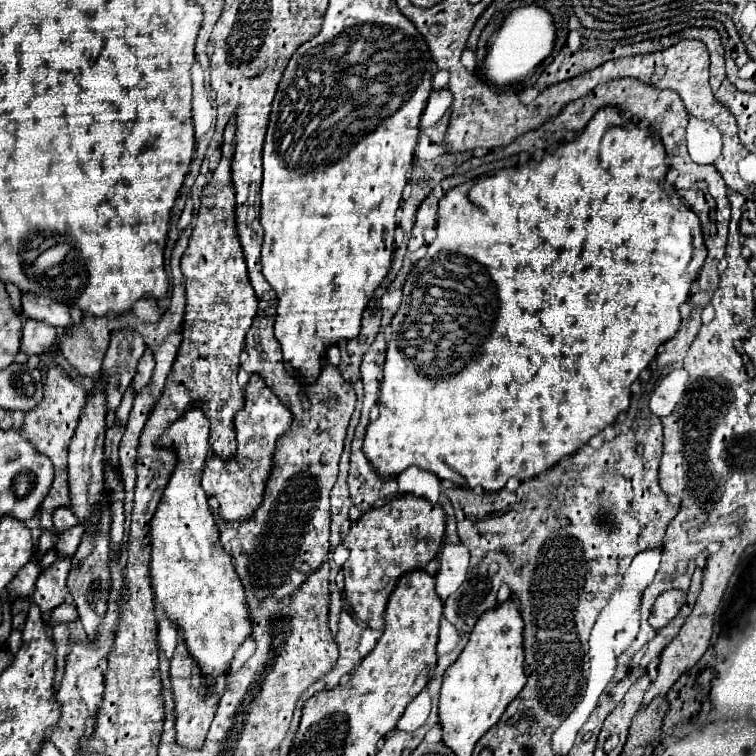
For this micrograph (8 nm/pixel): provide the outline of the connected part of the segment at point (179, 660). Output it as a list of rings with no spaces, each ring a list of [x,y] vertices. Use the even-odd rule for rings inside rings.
[[[178,640],[178,648],[174,652],[172,664],[170,664],[170,682],[172,682],[172,694],[174,694],[174,714],[176,714],[176,744],[182,748],[202,748],[210,722],[216,714],[218,706],[218,692],[212,690],[200,676],[200,670],[196,662],[188,656],[188,650],[184,646],[184,640]]]

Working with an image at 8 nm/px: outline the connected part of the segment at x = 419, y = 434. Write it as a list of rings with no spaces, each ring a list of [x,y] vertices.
[[[610,106],[600,108],[574,140],[562,142],[554,152],[546,152],[540,162],[530,160],[522,166],[502,168],[494,176],[482,176],[472,184],[460,184],[442,196],[436,224],[438,236],[428,244],[426,256],[410,270],[402,304],[394,316],[394,324],[390,324],[392,334],[378,400],[380,416],[368,424],[364,438],[364,454],[382,478],[416,466],[456,486],[466,484],[468,488],[496,492],[504,488],[512,476],[528,480],[554,466],[560,458],[574,454],[578,448],[586,446],[592,436],[612,426],[620,412],[628,410],[630,386],[656,358],[658,346],[678,332],[680,306],[688,300],[690,286],[706,258],[700,220],[678,198],[676,188],[666,182],[666,172],[666,152],[658,134],[624,120],[622,112]]]

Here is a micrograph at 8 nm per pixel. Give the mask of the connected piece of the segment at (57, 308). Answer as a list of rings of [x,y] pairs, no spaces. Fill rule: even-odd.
[[[22,294],[22,310],[24,310],[26,318],[46,322],[46,324],[60,328],[60,330],[68,330],[72,326],[70,308],[66,308],[64,304],[50,300],[50,298],[38,298],[34,294]]]

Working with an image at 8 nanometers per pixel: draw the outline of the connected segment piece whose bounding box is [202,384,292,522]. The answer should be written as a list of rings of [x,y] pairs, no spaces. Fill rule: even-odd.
[[[256,384],[256,388],[246,390],[246,402],[244,408],[236,414],[234,418],[234,428],[236,428],[236,440],[238,440],[238,450],[232,460],[220,460],[220,458],[210,458],[204,466],[204,476],[202,476],[202,488],[208,496],[216,496],[220,502],[220,518],[224,522],[234,522],[234,520],[250,520],[258,506],[264,500],[264,490],[266,490],[266,480],[270,476],[272,468],[272,454],[276,448],[278,438],[290,428],[292,424],[292,412],[286,408],[276,394],[268,386]]]

